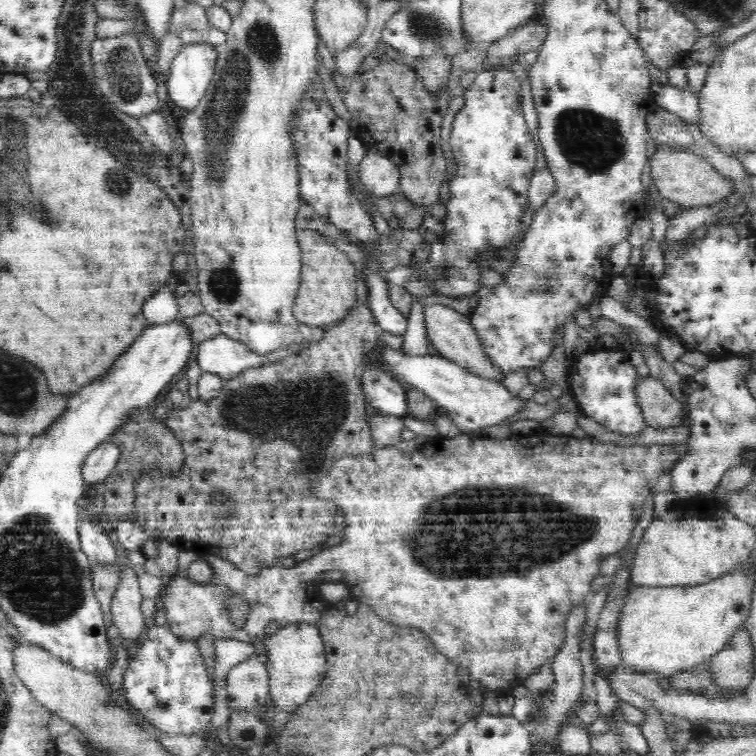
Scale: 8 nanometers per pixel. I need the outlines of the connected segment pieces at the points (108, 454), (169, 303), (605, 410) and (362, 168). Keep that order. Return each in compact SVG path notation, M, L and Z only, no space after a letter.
M111 442L100 443L90 451L81 467L84 481L87 484L104 482L116 469L116 464L120 461L120 450L116 444Z
M172 272L162 288L146 300L142 308L146 327L156 326L157 323L172 322L174 318L180 317L175 288L181 282L177 277L178 274Z
M614 348L604 355L602 352L593 354L590 350L586 350L579 354L577 360L570 360L570 363L575 369L572 396L584 415L612 433L624 437L639 436L638 433L647 427L634 392L636 378L640 378L638 374L641 368L630 363L629 352Z
M368 152L360 161L357 173L364 190L376 199L388 197L399 188L399 167L380 153Z

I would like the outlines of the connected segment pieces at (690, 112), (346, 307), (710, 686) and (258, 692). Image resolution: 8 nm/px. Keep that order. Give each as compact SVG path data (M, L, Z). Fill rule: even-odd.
M670 85L654 88L656 107L664 108L684 119L688 123L699 124L700 106L698 96L690 90L682 90Z
M297 229L295 231L301 248L302 272L300 286L292 309L295 319L313 328L325 328L342 322L355 302L359 300L358 270L346 253L338 249L332 240L317 230Z
M704 660L704 662L693 666L690 671L677 673L669 680L669 686L676 691L688 691L708 698L724 697L729 699L740 696L746 690L746 687L737 687L736 690L724 689L715 680L709 660Z
M260 650L233 666L227 674L227 699L233 710L252 710L270 704L267 654Z

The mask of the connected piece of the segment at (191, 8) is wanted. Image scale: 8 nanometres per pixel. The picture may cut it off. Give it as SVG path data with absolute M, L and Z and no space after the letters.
M181 3L172 10L170 33L180 37L184 45L194 42L211 43L217 47L224 44L226 33L214 28L205 13L205 8L197 3Z

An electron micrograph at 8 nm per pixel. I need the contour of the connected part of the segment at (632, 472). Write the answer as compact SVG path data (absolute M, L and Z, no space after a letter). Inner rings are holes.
M462 433L455 438L434 437L434 440L426 442L418 450L403 453L396 447L376 447L369 453L359 456L346 456L340 458L330 471L324 474L322 480L312 481L308 484L308 496L325 500L336 504L340 512L345 515L347 527L344 528L344 538L339 545L323 549L320 554L296 564L294 567L285 568L282 564L276 566L262 567L257 574L246 574L235 564L226 558L220 558L216 554L208 554L204 558L212 567L212 582L196 584L187 581L184 574L168 577L165 589L157 598L157 606L164 608L166 613L167 626L172 634L179 638L198 640L200 636L212 636L215 640L220 638L233 638L240 642L261 645L266 635L268 622L276 620L279 626L291 625L292 623L315 623L320 620L321 615L328 611L331 605L320 596L320 578L324 578L322 572L330 570L340 570L344 574L342 583L347 585L351 592L351 598L362 604L367 604L376 614L379 614L384 622L395 625L403 625L418 630L423 630L427 638L431 639L431 644L440 654L445 654L457 666L468 667L471 682L480 688L490 688L490 690L508 690L523 684L535 670L540 666L553 662L556 653L566 641L569 627L566 624L568 613L590 597L591 582L598 576L598 566L600 566L600 556L621 553L632 538L636 522L642 514L644 502L650 498L658 478L675 468L680 460L688 454L688 447L685 444L679 445L628 445L626 447L615 445L614 443L600 442L592 438L578 440L572 436L552 436L542 434L542 436L520 437L518 440L492 440L492 438L472 438L468 433ZM234 597L244 597L248 601L248 618L240 627L231 622L230 600Z

